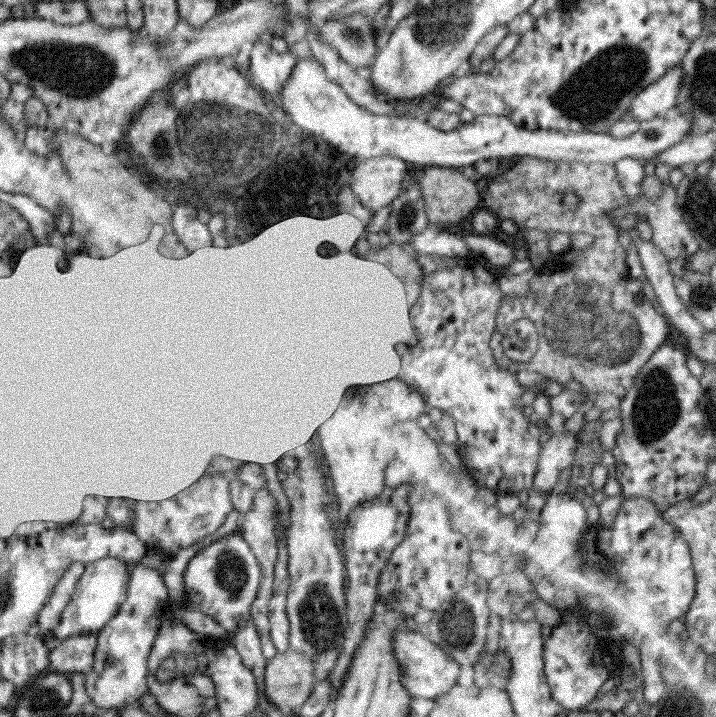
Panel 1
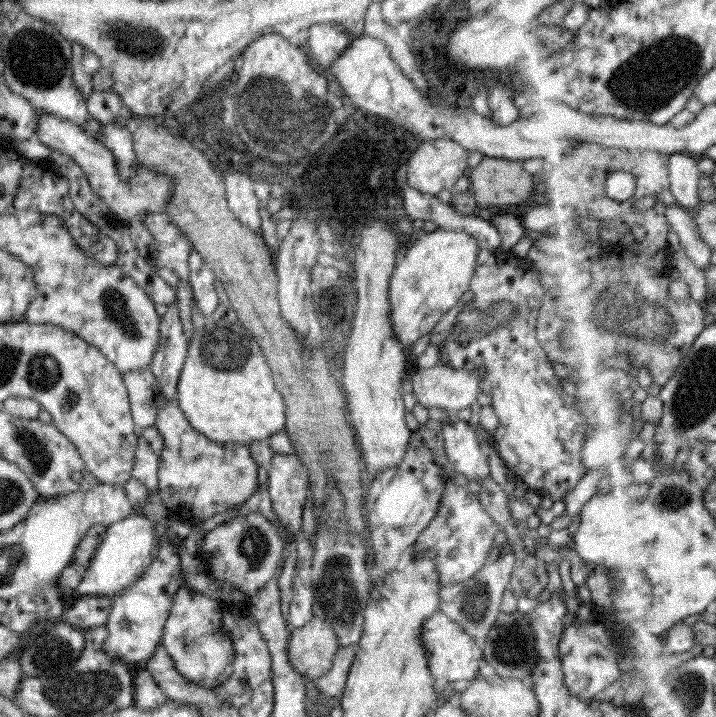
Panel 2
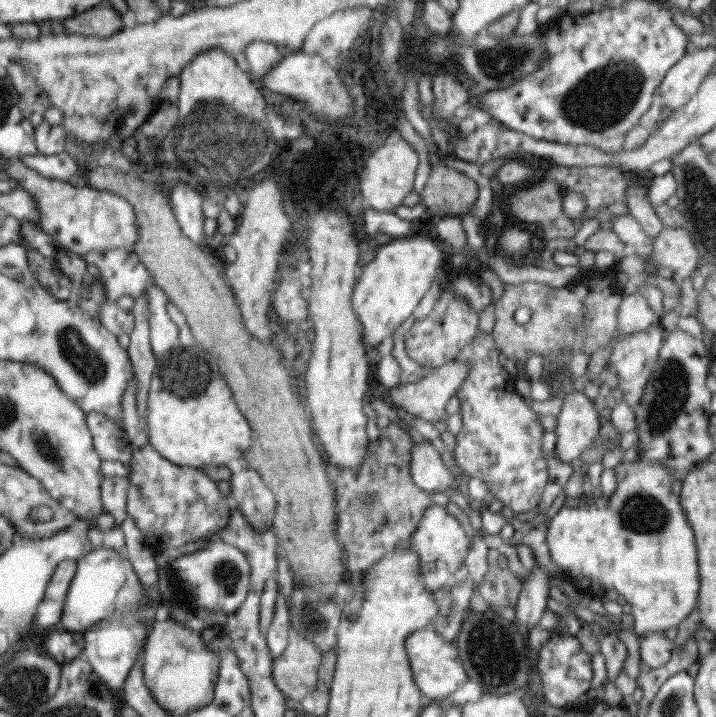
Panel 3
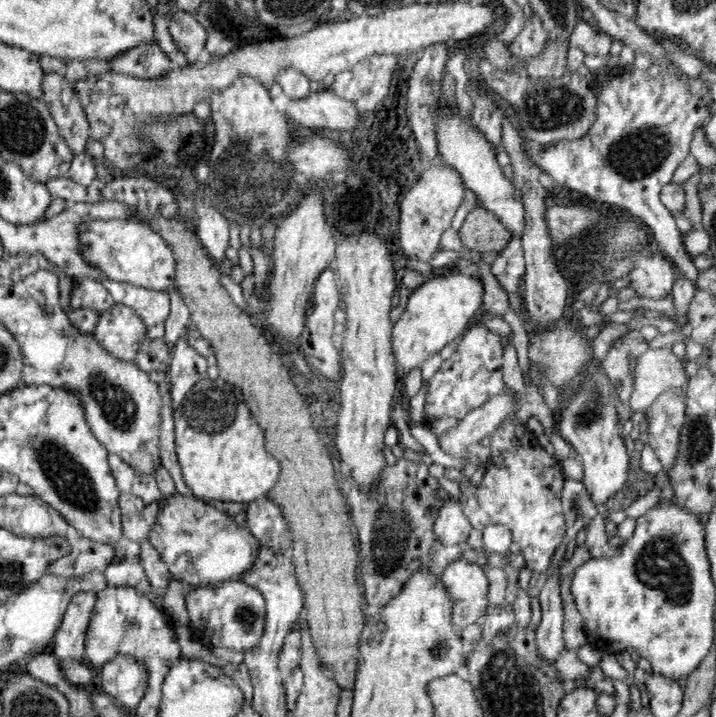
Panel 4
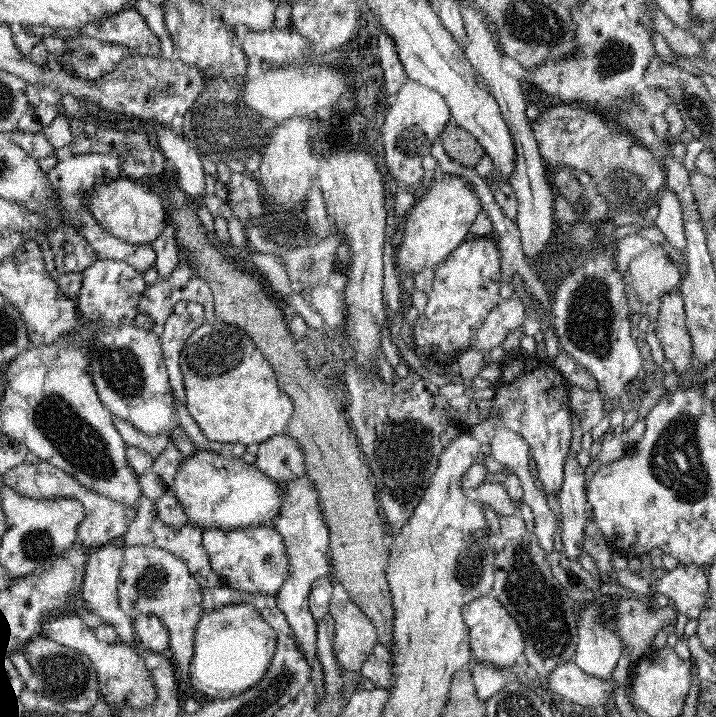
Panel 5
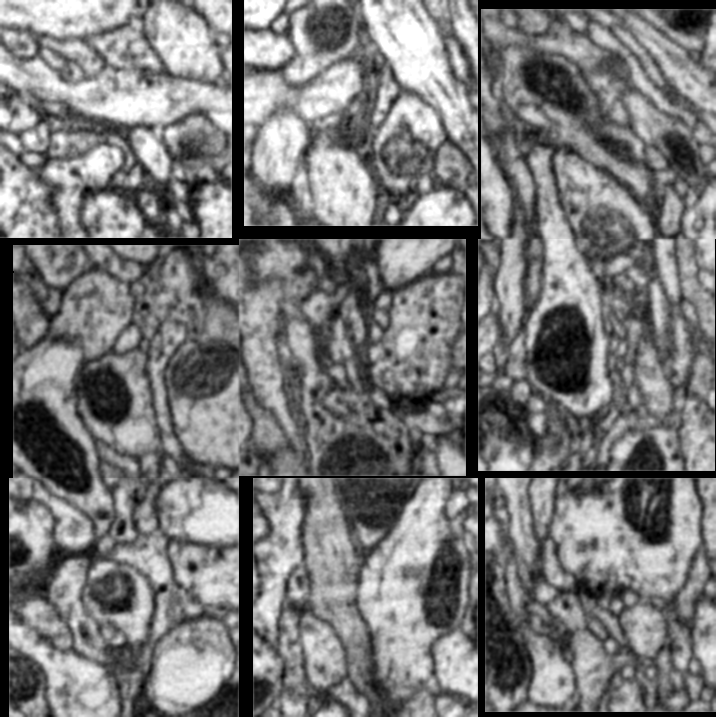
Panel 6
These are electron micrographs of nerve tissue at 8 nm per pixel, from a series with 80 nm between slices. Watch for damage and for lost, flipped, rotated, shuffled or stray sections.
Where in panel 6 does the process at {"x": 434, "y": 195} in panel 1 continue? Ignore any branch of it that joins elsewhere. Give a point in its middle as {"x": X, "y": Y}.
{"x": 453, "y": 168}

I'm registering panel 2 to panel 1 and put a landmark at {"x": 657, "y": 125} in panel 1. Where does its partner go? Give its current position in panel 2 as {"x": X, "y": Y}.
{"x": 712, "y": 115}

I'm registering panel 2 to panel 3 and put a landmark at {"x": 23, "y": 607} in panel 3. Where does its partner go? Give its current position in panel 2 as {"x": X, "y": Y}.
{"x": 49, "y": 570}

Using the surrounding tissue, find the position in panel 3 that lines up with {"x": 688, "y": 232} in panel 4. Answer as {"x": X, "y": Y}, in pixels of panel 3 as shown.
{"x": 655, "y": 177}

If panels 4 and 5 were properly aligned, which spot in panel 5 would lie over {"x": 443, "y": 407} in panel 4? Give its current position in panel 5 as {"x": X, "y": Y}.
{"x": 444, "y": 329}

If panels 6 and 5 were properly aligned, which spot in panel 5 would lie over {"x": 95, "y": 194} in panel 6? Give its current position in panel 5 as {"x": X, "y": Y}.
{"x": 118, "y": 185}

